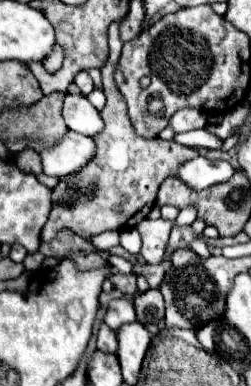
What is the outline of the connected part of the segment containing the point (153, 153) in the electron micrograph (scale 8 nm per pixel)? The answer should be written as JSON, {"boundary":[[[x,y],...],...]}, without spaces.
{"boundary":[[[116,20],[108,28],[110,56],[102,68],[102,80],[104,80],[102,90],[106,94],[106,106],[100,112],[106,128],[94,136],[98,154],[88,166],[84,166],[84,170],[70,174],[68,178],[60,178],[58,186],[52,190],[54,208],[48,222],[42,228],[40,242],[54,240],[56,234],[66,226],[74,226],[74,232],[80,234],[82,238],[98,236],[104,230],[128,228],[130,220],[136,218],[136,214],[138,218],[142,218],[142,208],[156,202],[156,192],[158,192],[160,182],[168,176],[176,176],[184,162],[198,156],[194,148],[180,146],[174,140],[136,136],[134,126],[128,116],[128,106],[114,80],[114,70],[116,70],[120,50],[122,50],[122,42],[118,36],[120,24],[122,20]]]}

